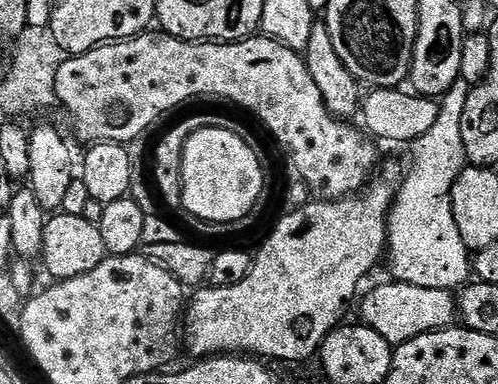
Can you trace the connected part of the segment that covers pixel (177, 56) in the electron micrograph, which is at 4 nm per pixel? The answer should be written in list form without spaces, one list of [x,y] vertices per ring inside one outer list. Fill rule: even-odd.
[[[153,30],[134,35],[131,39],[102,43],[81,55],[66,58],[59,65],[58,76],[55,77],[56,102],[61,107],[65,106],[79,142],[84,145],[102,141],[132,144],[132,139],[139,138],[160,115],[175,110],[180,103],[197,99],[200,95],[218,95],[250,111],[277,138],[278,145],[289,154],[293,175],[305,183],[310,196],[321,201],[336,201],[356,195],[369,182],[374,174],[373,166],[377,163],[374,140],[364,130],[356,131],[352,122],[338,119],[329,112],[302,52],[287,49],[287,45],[268,37],[250,37],[235,43],[190,41]],[[116,107],[125,111],[126,119],[122,123],[113,112]]]

